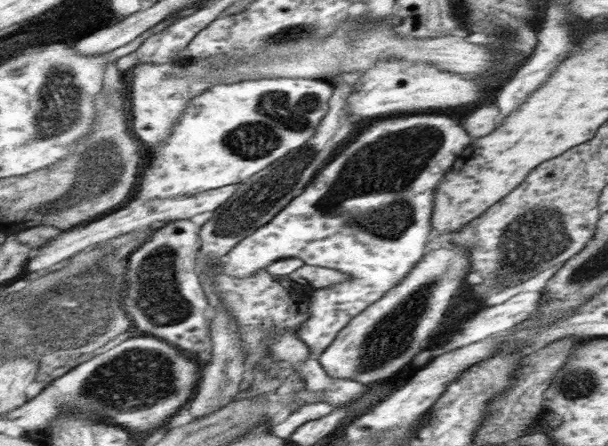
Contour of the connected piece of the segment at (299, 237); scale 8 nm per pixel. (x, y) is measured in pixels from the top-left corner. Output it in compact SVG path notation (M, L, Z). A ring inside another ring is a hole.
M435 112L385 117L379 123L365 127L365 131L357 135L355 141L331 161L331 165L327 163L315 181L307 185L305 191L295 197L271 223L267 222L265 227L239 241L222 257L225 273L244 279L272 265L273 261L297 257L309 265L337 269L347 275L348 281L329 285L325 289L313 289L309 295L309 303L313 303L312 315L297 336L309 346L312 354L321 355L356 315L404 282L421 261L425 245L430 241L435 189L469 141L468 131L463 131L457 119Z

